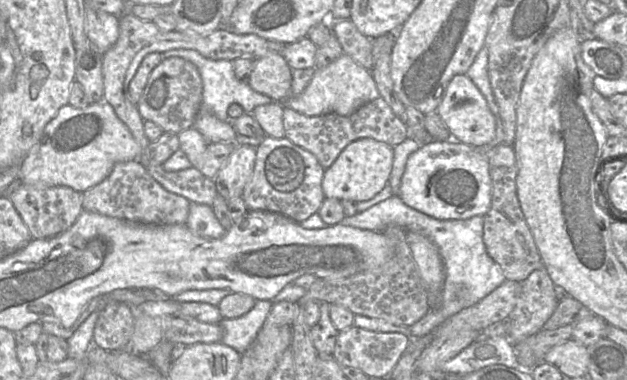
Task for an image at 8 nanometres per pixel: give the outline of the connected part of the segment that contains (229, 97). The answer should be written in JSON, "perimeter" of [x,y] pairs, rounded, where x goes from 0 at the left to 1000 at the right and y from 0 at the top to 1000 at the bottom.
{"perimeter":[[[293,126],[273,129],[257,142],[258,158],[282,147],[306,163],[316,179],[324,224],[321,287],[337,295],[352,318],[368,324],[370,311],[364,305],[364,284],[372,271],[381,274],[391,297],[400,297],[413,276],[437,268],[431,255],[405,239],[394,213],[381,211],[375,200],[370,161],[333,155],[309,129]]]}

